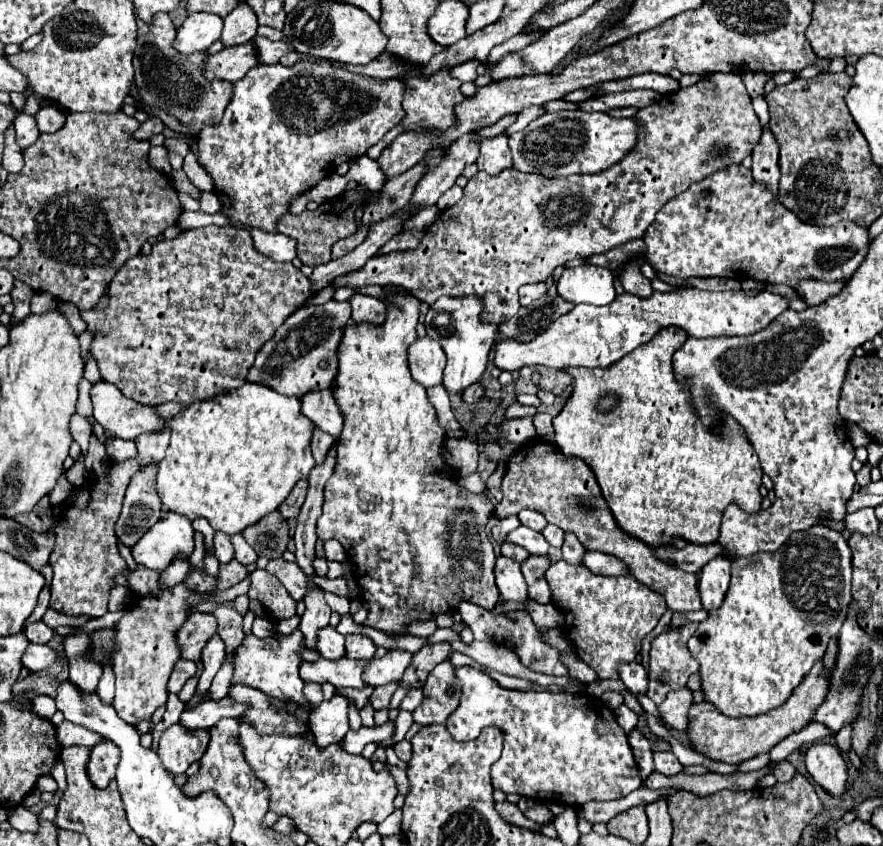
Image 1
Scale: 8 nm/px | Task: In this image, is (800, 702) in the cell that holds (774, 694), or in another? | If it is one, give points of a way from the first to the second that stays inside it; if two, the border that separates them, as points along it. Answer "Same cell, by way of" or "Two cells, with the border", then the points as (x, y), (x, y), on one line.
Two cells, with the border (742, 717), (764, 715), (769, 711), (775, 710), (777, 707), (783, 706), (783, 703), (786, 703), (791, 693), (798, 688), (814, 665)

